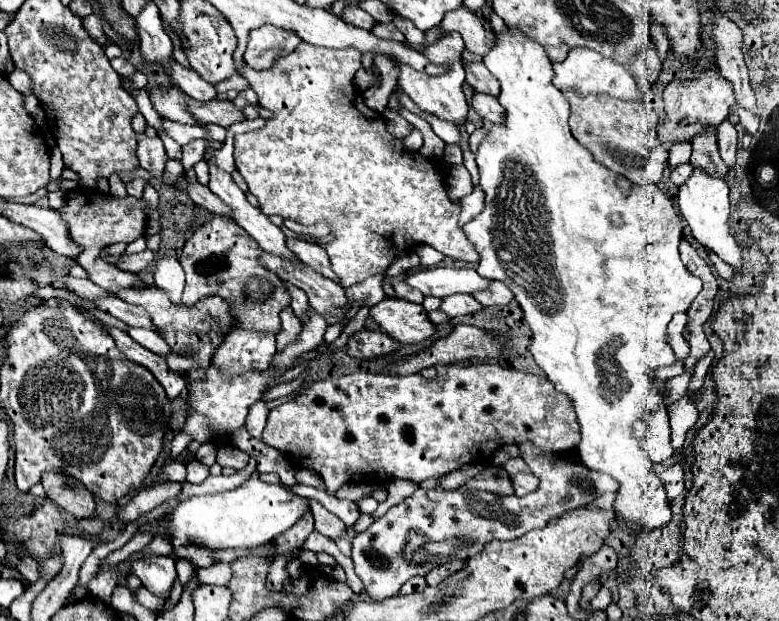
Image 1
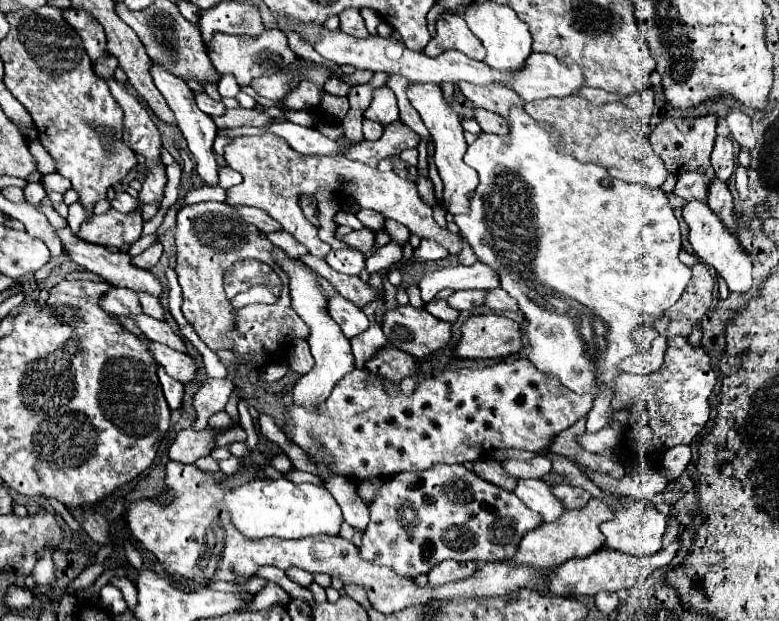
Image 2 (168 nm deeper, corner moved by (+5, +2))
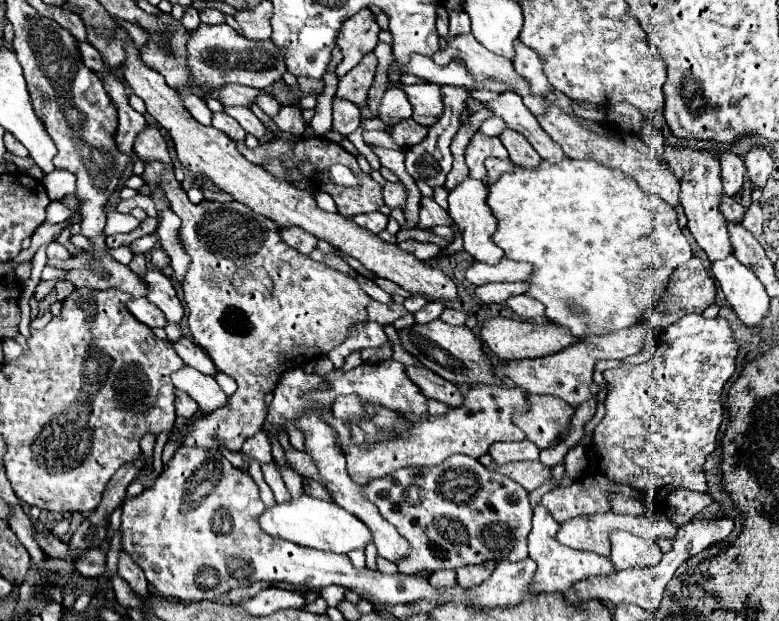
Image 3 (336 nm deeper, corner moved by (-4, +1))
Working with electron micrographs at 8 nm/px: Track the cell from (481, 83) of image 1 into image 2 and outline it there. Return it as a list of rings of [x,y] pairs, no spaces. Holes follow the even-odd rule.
[[[459,85],[461,93],[475,105],[487,111],[493,111],[501,117],[509,117],[511,107],[521,107],[521,99],[517,97],[515,91],[505,89],[503,85],[487,85],[487,87],[477,87],[477,85]]]

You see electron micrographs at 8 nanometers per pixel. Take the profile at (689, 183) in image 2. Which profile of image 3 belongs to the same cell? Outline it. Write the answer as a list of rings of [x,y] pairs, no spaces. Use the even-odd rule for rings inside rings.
[[[722,194],[722,198],[720,198],[720,212],[730,222],[736,222],[736,220],[740,222],[744,216],[744,208],[738,204],[738,200],[734,196],[726,196],[726,194]]]

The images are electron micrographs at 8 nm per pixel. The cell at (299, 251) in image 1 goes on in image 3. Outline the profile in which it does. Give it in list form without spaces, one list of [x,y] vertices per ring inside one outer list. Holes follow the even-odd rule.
[[[370,298],[370,304],[368,304],[368,320],[372,320],[372,322],[392,324],[396,318],[400,318],[404,314],[406,314],[404,304],[398,304],[398,302],[380,304],[374,298]]]

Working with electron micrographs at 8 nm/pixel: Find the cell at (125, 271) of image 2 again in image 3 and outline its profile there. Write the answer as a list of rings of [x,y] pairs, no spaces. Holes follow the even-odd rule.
[[[146,268],[146,272],[140,278],[148,286],[146,298],[166,314],[168,322],[180,322],[184,316],[184,308],[178,300],[178,294],[170,278],[158,268]]]

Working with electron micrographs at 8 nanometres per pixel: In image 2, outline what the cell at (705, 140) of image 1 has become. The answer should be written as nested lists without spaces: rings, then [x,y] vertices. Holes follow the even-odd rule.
[[[717,177],[711,179],[711,197],[707,199],[707,205],[713,209],[713,213],[725,223],[725,227],[731,231],[731,235],[737,239],[737,225],[733,219],[733,197],[727,189],[727,183],[719,181]]]

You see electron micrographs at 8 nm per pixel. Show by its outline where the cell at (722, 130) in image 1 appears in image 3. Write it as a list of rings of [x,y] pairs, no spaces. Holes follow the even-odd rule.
[[[724,152],[720,156],[720,164],[722,164],[722,186],[724,186],[724,192],[734,196],[744,184],[744,174],[746,174],[744,160],[738,154],[734,154],[734,152]]]

